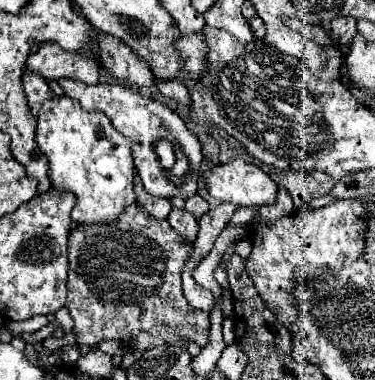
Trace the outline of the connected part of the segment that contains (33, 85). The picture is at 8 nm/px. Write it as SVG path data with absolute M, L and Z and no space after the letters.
M28 71L28 73L24 73L22 81L24 81L24 91L26 91L26 97L28 97L28 105L30 105L32 113L38 115L40 105L42 105L48 97L54 97L54 93L52 93L52 89L48 87L48 83L44 81L44 77L38 75L38 73Z

